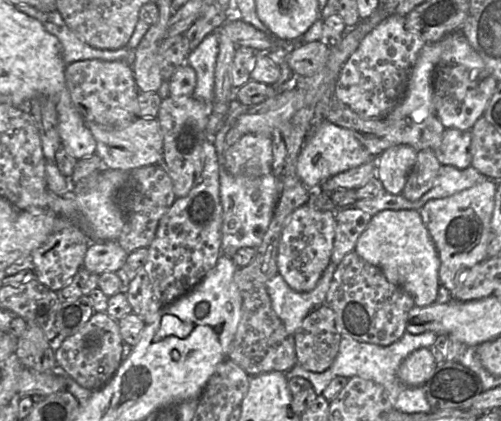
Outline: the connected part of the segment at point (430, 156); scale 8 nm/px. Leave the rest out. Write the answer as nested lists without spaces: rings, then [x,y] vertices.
[[[433,149],[418,152],[416,163],[401,193],[402,196],[409,201],[419,200],[432,189],[441,166]]]

